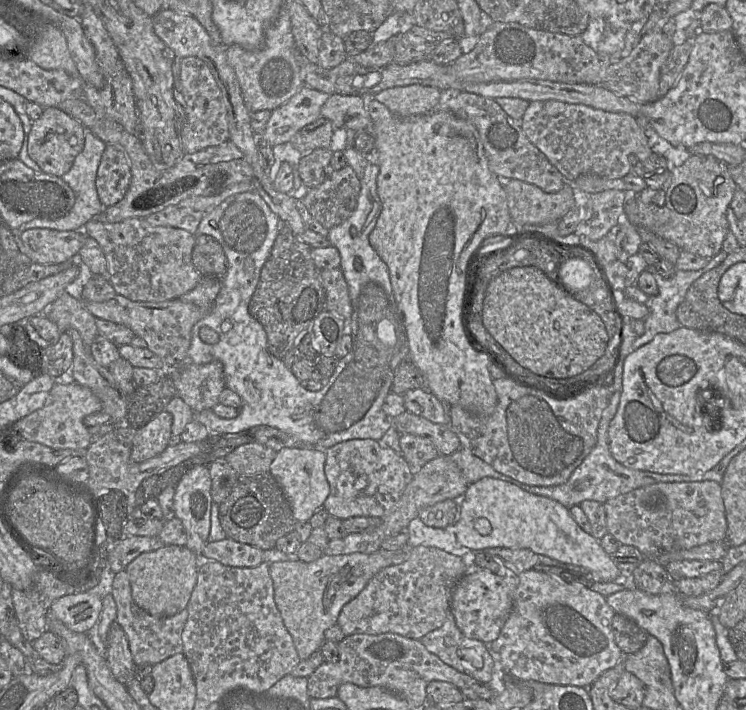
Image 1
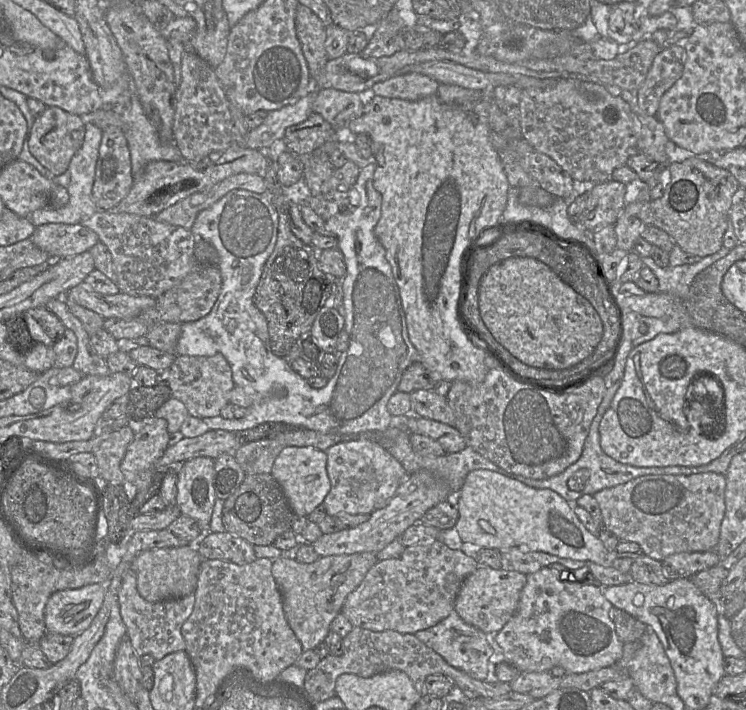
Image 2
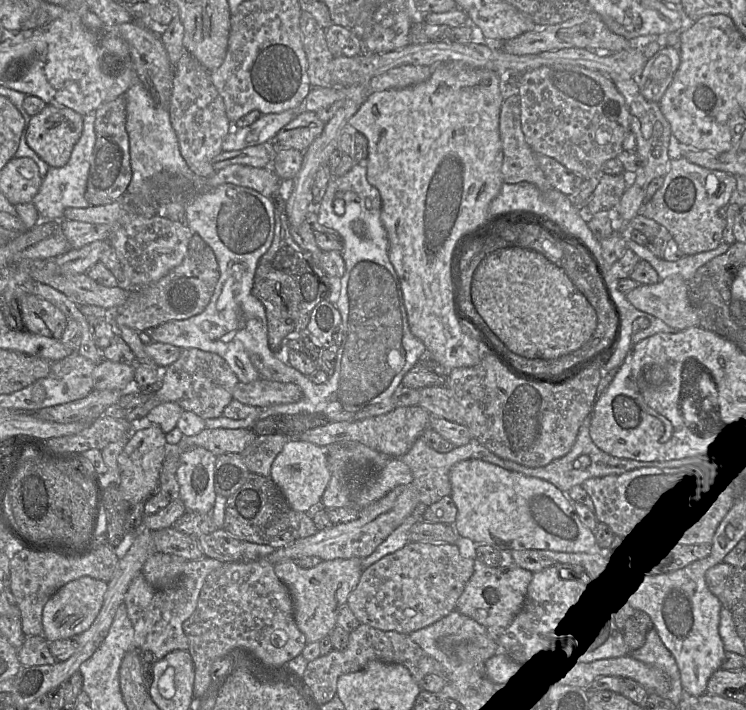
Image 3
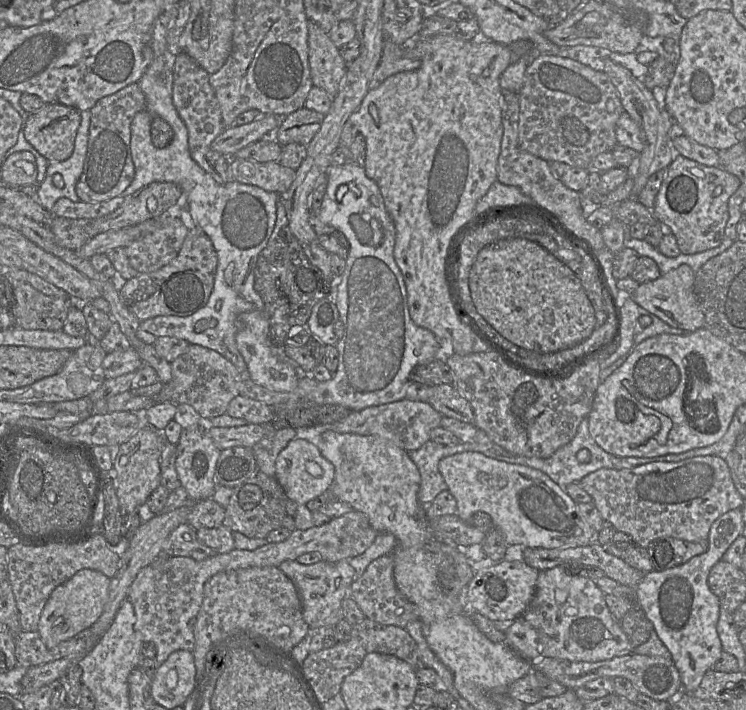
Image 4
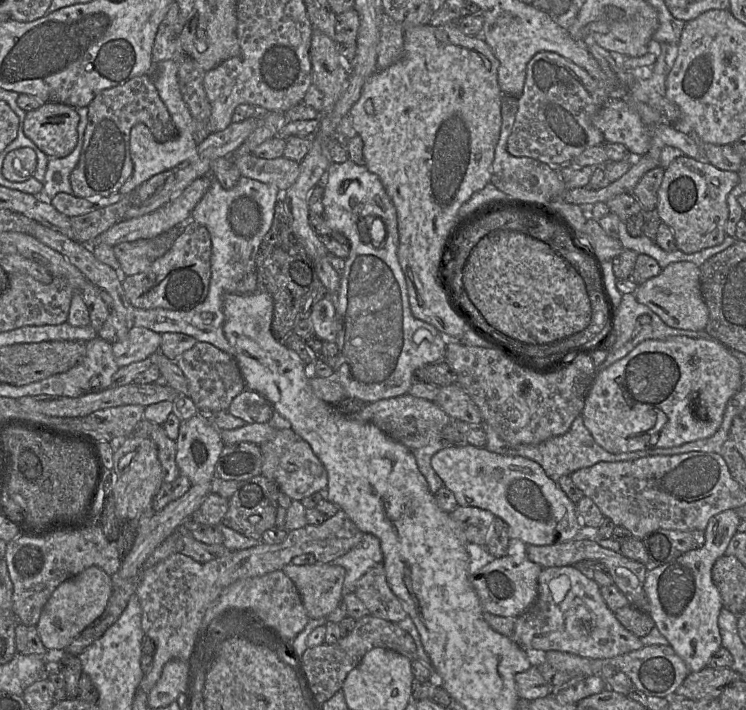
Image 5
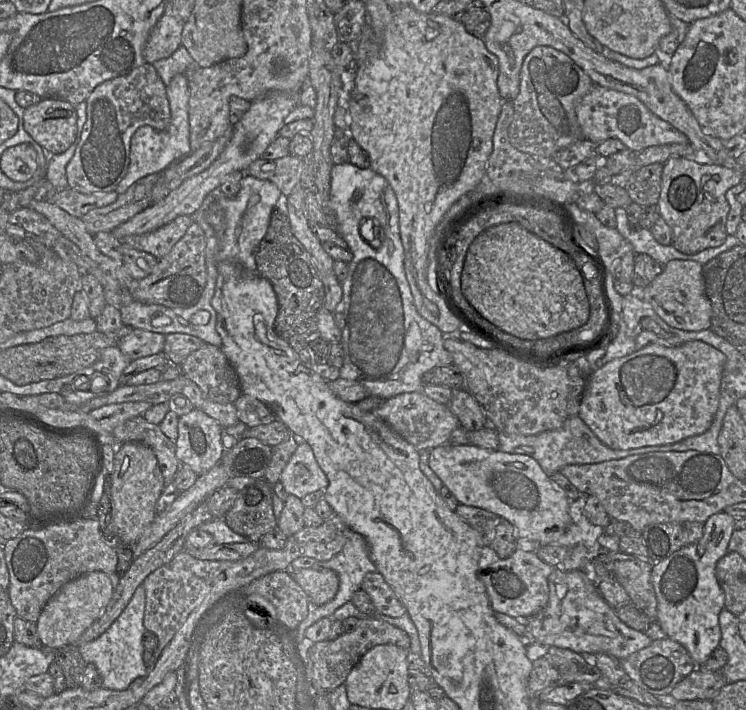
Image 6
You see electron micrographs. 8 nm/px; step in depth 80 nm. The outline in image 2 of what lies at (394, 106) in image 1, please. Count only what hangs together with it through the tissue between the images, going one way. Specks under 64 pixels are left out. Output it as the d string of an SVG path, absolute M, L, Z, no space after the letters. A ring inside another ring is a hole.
M407 73L377 82L371 87L373 94L386 98L417 101L437 93L439 83L419 74Z

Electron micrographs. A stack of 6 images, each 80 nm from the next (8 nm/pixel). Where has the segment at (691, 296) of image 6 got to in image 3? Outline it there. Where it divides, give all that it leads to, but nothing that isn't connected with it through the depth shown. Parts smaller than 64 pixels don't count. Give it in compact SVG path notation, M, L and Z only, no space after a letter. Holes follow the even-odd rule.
M671 275L652 285L639 285L626 294L636 309L650 314L676 331L699 326L699 318L688 299L688 282Z

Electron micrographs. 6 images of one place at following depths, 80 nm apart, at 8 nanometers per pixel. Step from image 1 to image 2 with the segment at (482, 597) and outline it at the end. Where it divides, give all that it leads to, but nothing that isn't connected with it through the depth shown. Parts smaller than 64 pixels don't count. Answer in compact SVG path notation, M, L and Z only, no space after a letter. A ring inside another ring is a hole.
M480 565L463 581L455 599L454 610L466 623L487 635L494 635L517 611L526 581L527 575L521 572Z

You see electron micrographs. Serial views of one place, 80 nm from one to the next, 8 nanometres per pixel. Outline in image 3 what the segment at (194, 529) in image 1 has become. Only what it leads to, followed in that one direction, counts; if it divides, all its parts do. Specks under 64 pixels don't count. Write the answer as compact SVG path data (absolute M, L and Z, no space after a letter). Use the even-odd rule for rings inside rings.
M194 447L180 454L176 476L179 498L186 511L208 514L213 510L216 498L214 472L217 457L203 447Z

